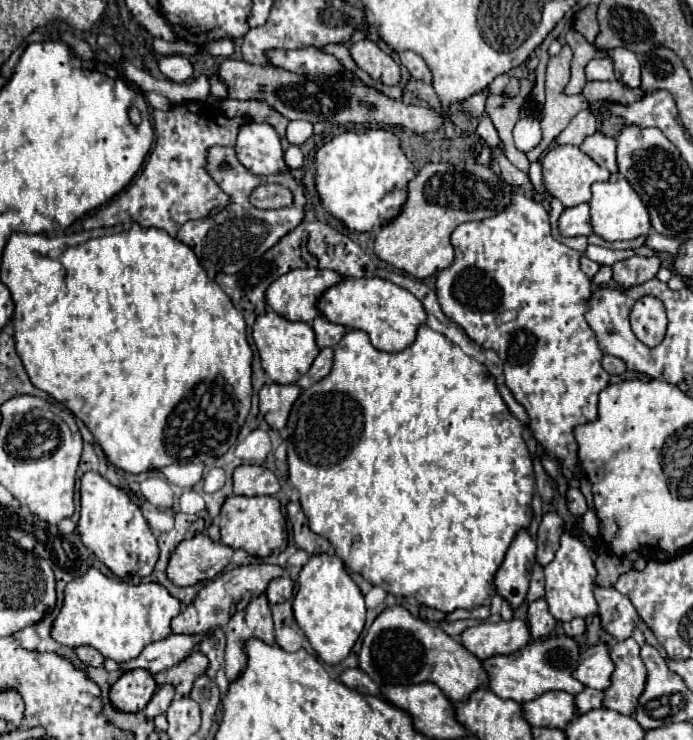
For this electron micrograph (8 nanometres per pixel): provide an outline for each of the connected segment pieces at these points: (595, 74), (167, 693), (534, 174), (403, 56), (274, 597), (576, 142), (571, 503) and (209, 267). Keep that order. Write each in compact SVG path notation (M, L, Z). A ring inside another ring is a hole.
M595 58L587 66L587 80L609 80L609 58Z
M165 686L165 690L155 690L151 702L141 710L141 714L147 716L147 718L155 718L159 714L165 714L171 700L173 700L173 696L175 694L173 694L173 690L169 690L169 686Z
M533 162L531 168L529 168L529 178L533 182L533 186L541 192L541 194L547 194L547 188L545 188L545 182L543 182L543 174L541 174L541 164L539 162Z
M399 52L399 62L411 72L411 76L415 80L431 84L433 76L431 76L431 72L429 72L429 68L421 56L417 56L415 52Z
M289 576L275 578L267 586L265 594L267 594L269 604L281 604L281 602L285 602L285 600L289 600L293 596L293 580Z
M581 110L575 118L573 118L573 122L569 122L569 126L555 138L555 142L559 144L559 146L567 146L567 144L571 144L571 146L581 146L583 144L583 140L587 138L587 136L591 136L593 132L597 130L597 120L594 115L589 110Z
M569 488L567 490L567 494L565 494L565 498L567 498L567 508L569 508L569 512L573 514L573 516L583 516L585 514L585 510L587 510L587 504L585 504L585 498L583 498L583 494L581 494L581 490L579 488Z
M213 146L213 148L209 148L205 170L217 182L217 186L221 186L221 190L229 196L231 202L215 216L185 222L179 230L179 234L177 234L177 240L191 246L191 250L195 252L195 256L199 258L201 266L207 270L209 276L215 276L219 272L223 272L223 274L239 272L249 262L261 258L261 254L265 254L269 248L273 248L283 236L293 232L305 220L307 196L305 196L303 184L297 182L291 176L289 170L285 170L281 174L257 176L257 174L249 172L239 162L237 152L235 152L233 146ZM221 162L229 162L231 168L229 170L219 170ZM265 182L277 182L277 184L283 184L283 186L291 188L291 192L295 194L293 206L279 208L279 210L259 210L253 204L249 204L249 194L253 192L253 188L259 186L259 184L265 184Z

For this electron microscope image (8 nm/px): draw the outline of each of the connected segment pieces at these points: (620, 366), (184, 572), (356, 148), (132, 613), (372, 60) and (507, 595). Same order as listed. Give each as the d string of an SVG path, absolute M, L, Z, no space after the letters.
M605 356L603 358L603 368L609 372L609 374L623 374L625 372L625 362L615 358L615 356Z
M197 534L191 540L183 540L171 554L167 564L167 578L175 586L195 586L211 580L225 570L233 554L233 548L213 542L207 534Z
M381 128L335 136L317 150L315 164L315 184L325 210L357 232L387 224L407 198L407 182L415 178L413 164L403 154L399 138Z
M91 566L83 576L71 580L65 586L63 606L51 626L51 638L57 640L59 644L71 646L71 648L91 646L91 648L99 650L105 658L113 658L115 662L127 662L127 660L137 658L147 644L167 638L171 634L171 628L169 628L171 618L177 616L179 612L181 612L179 600L169 596L169 592L161 584L155 584L155 582L135 584L135 582L127 582L121 578L109 578L101 570Z
M359 40L351 48L351 58L355 64L369 76L373 76L377 82L385 86L397 86L401 84L401 66L391 58L385 50L381 50L371 40Z
M527 528L519 530L511 542L501 568L495 574L497 592L517 608L527 594L531 570L535 564L535 538Z

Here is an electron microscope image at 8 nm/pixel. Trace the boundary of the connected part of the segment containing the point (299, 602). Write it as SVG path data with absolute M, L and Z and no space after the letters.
M315 554L299 574L299 590L293 598L293 612L299 628L327 664L339 664L357 642L365 626L365 602L361 590L349 578L335 554Z

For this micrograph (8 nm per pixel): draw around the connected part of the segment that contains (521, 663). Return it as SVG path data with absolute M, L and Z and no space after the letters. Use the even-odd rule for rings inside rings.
M551 636L541 642L529 642L521 650L507 656L491 656L483 660L487 672L487 688L503 700L529 702L543 692L563 690L569 694L579 694L585 686L573 678L573 666L579 658L579 646L569 636Z

